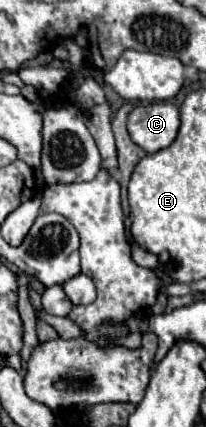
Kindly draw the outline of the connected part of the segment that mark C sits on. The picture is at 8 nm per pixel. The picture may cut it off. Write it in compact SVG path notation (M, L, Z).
M172 103L138 105L128 117L130 137L146 153L156 153L170 147L178 135L178 127L178 107Z

